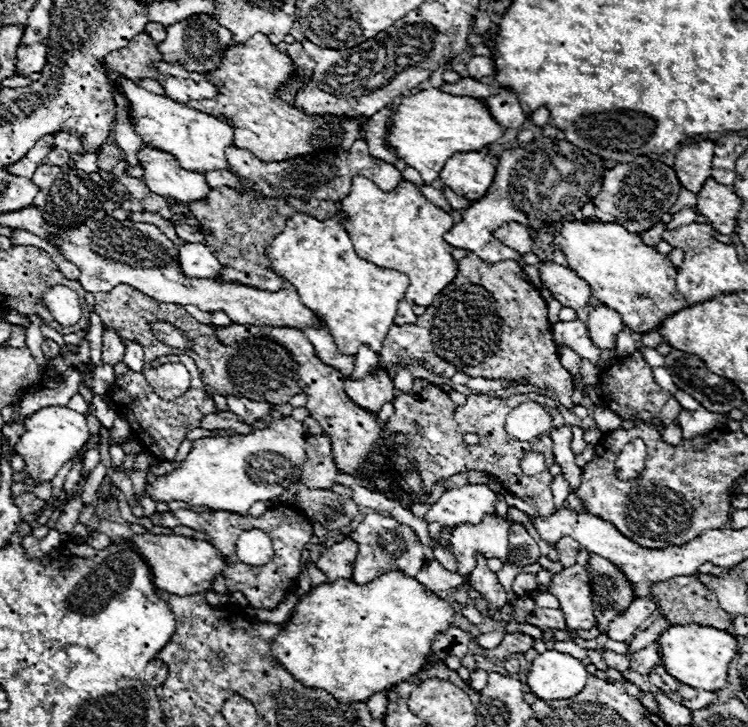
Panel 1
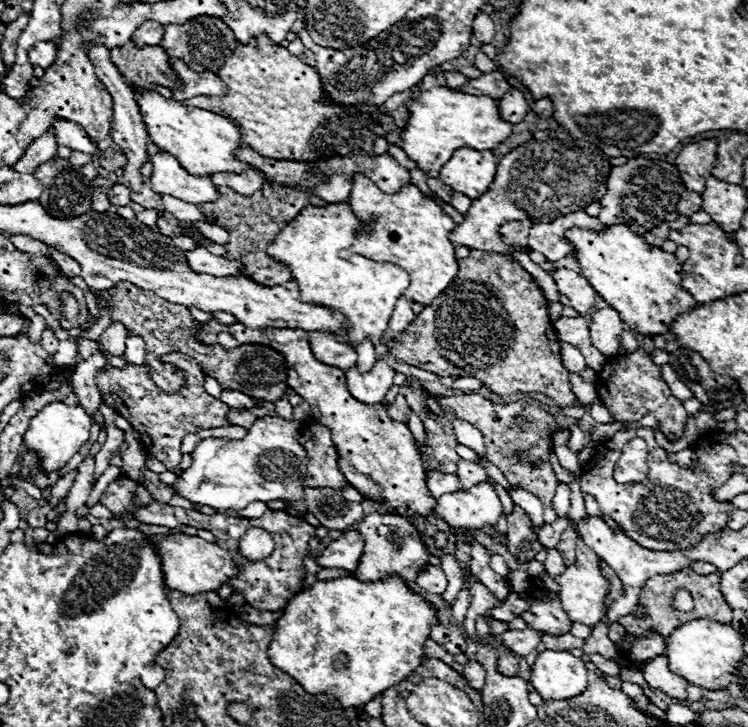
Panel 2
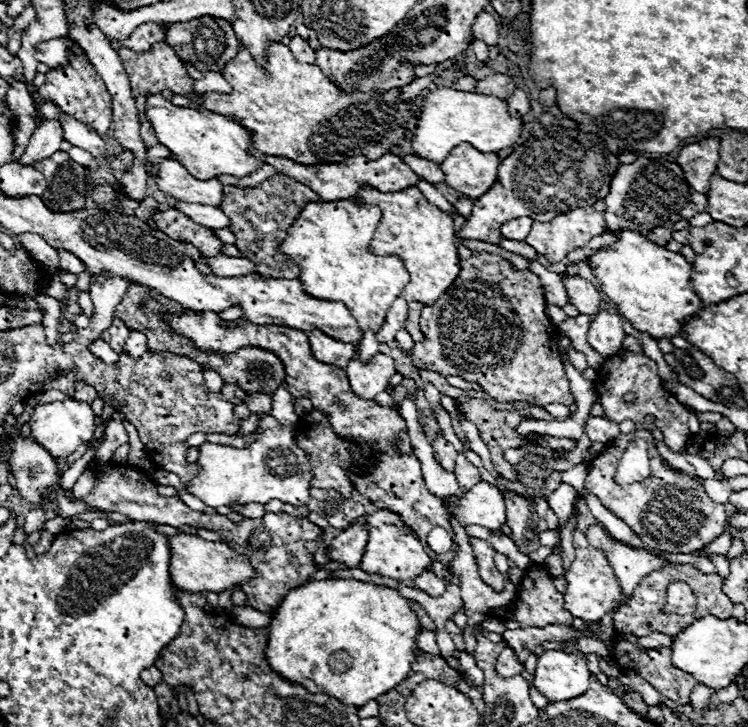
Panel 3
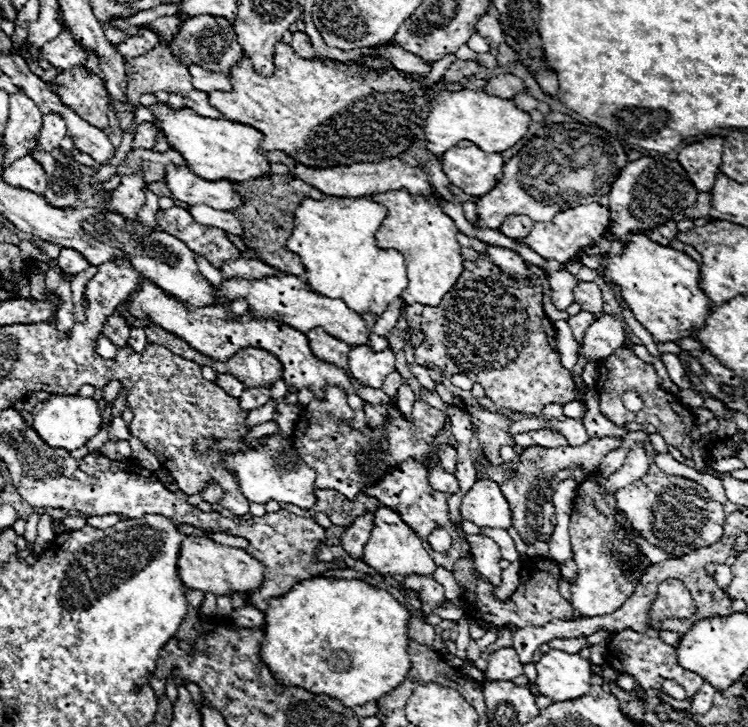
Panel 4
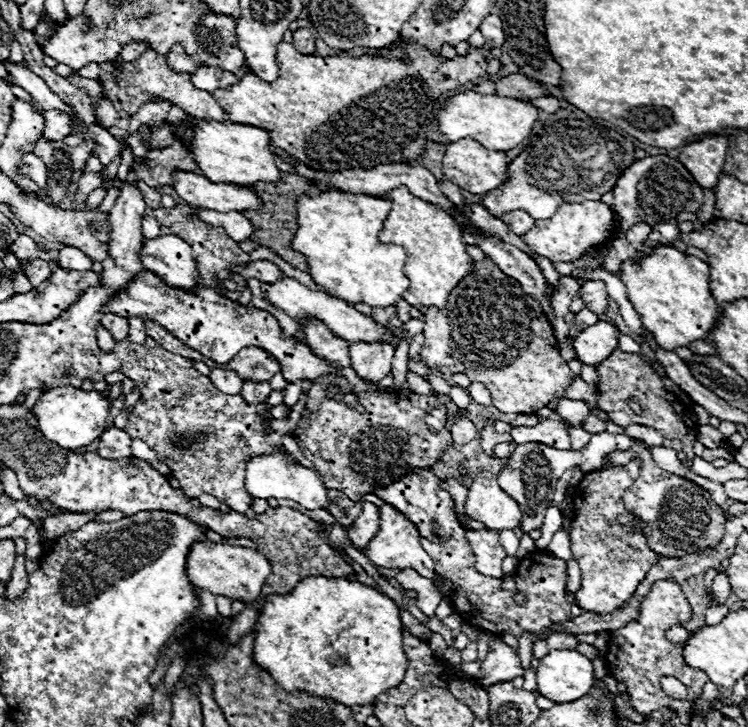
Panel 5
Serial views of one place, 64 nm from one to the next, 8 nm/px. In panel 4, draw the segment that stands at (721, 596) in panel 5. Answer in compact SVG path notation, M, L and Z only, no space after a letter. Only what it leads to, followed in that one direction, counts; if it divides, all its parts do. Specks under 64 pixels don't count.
M718 564L714 578L718 587L725 591L728 587L728 584L730 584L730 578L732 578L732 574L730 574L730 568L728 568L728 566L724 566L724 564Z

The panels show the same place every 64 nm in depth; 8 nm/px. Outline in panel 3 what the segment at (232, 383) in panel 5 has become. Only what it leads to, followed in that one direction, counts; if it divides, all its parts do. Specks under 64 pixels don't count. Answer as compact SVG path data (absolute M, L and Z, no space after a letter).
M226 384L222 386L222 394L232 402L232 404L240 404L244 400L244 392L236 386L236 384Z

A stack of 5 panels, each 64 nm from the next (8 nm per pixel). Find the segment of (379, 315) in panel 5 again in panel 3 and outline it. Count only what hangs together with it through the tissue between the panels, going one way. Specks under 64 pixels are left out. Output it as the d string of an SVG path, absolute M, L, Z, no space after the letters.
M396 298L386 314L386 322L382 324L382 330L376 332L376 338L380 342L392 342L396 332L404 326L408 316L408 302L404 298Z

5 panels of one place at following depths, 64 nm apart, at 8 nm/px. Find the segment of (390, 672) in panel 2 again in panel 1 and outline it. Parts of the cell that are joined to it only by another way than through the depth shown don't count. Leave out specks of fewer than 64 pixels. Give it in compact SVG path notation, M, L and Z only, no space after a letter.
M402 572L384 574L368 584L356 584L354 580L320 584L312 592L300 596L294 614L282 624L282 634L274 638L274 658L278 658L302 686L326 690L346 704L366 702L372 694L388 690L416 674L426 662L436 632L446 630L452 624L452 618L454 608L450 602L436 598L422 588L416 578Z

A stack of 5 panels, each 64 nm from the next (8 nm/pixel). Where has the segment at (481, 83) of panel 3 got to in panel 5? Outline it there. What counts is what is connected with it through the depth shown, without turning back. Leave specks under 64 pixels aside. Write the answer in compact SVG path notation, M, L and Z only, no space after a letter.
M510 74L510 76L496 80L496 94L506 96L506 98L532 100L532 98L540 98L540 96L550 94L550 90L536 80L528 80L524 74Z

